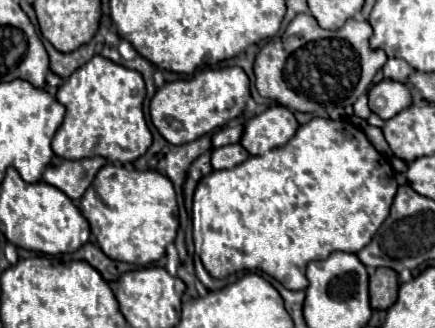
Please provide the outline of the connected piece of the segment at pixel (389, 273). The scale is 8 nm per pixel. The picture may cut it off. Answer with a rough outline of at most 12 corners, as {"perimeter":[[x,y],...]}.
{"perimeter":[[374,269],[372,309],[390,309],[398,297],[398,273]]}

